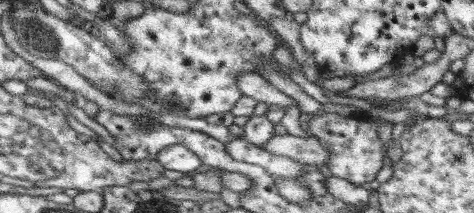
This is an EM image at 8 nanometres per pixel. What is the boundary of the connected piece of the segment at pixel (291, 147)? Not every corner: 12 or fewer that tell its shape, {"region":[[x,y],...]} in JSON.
{"region":[[291,134],[274,135],[265,150],[304,165],[327,166],[323,140]]}

